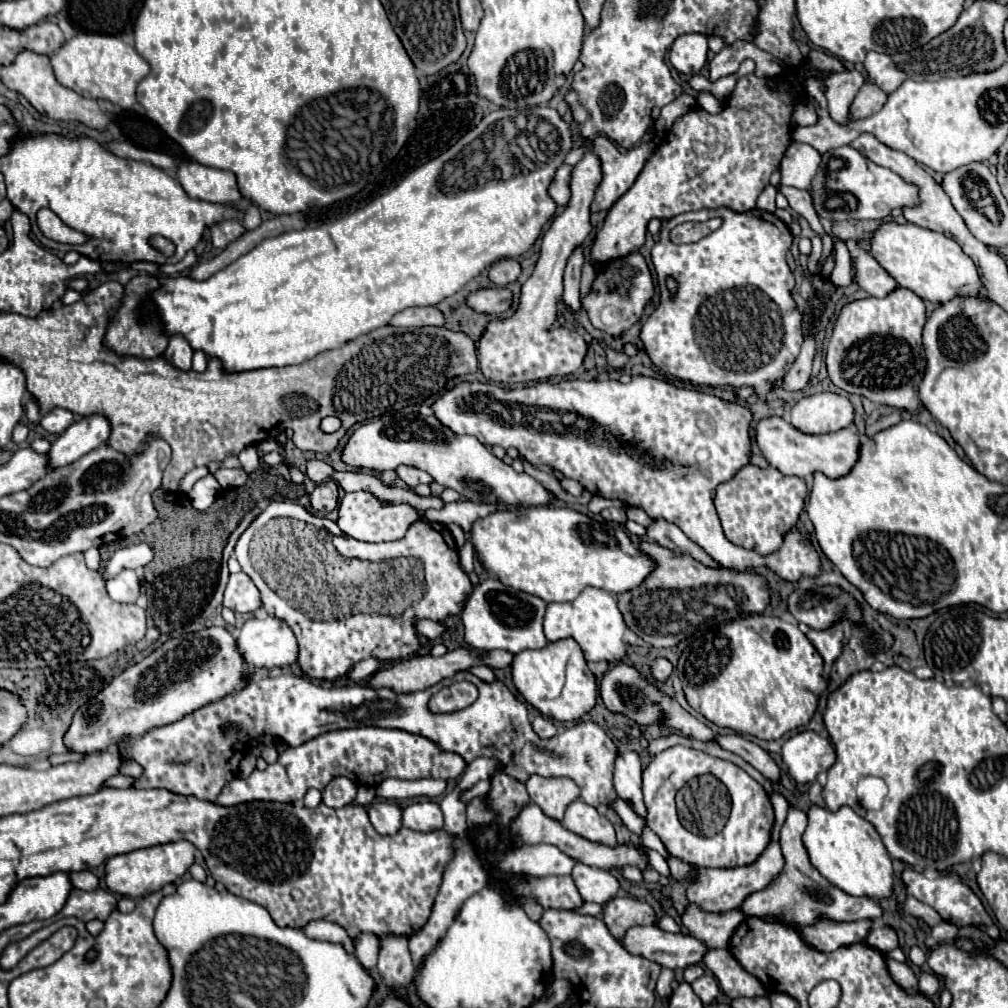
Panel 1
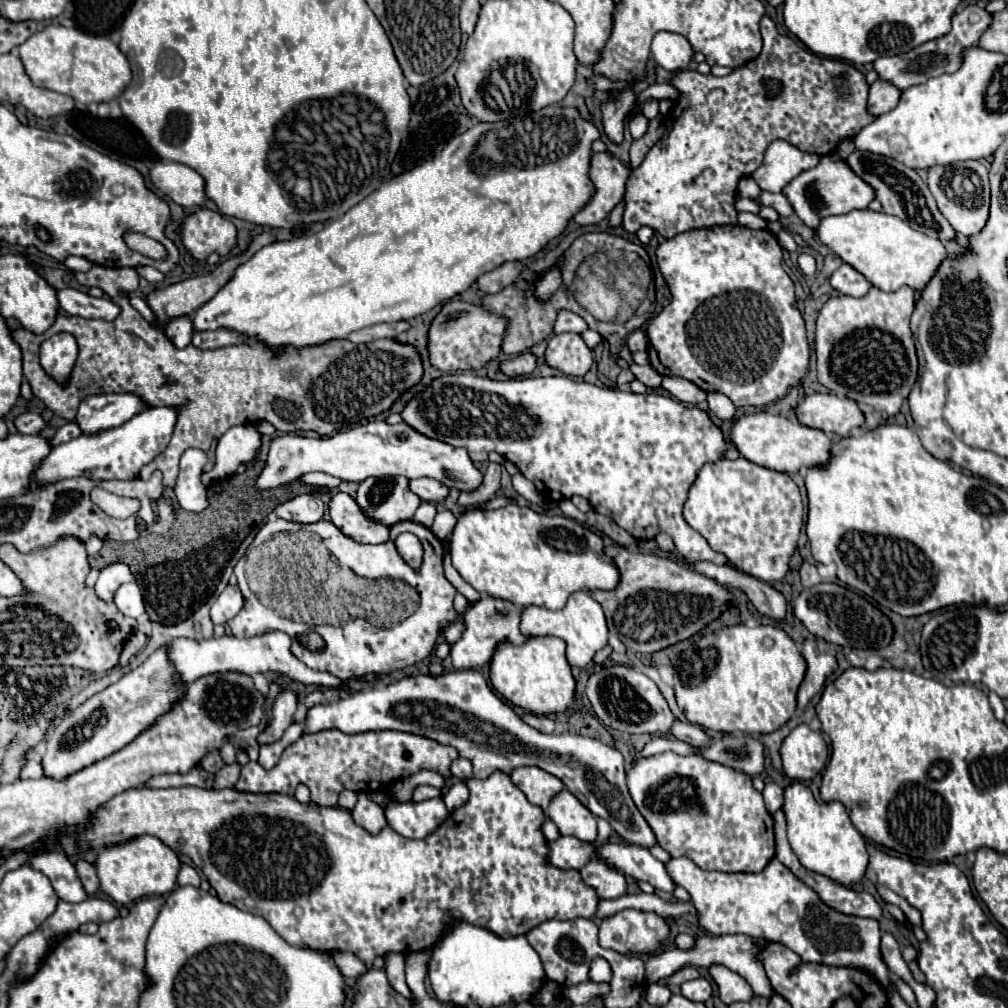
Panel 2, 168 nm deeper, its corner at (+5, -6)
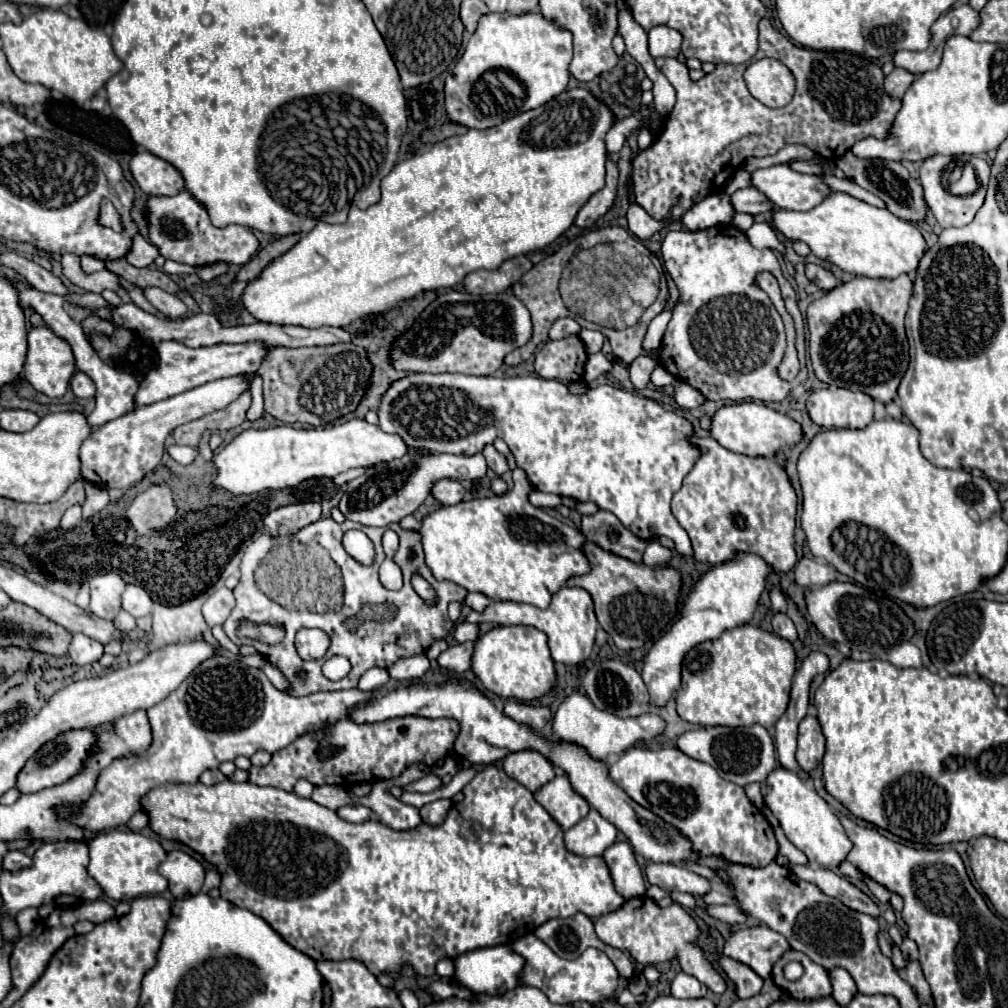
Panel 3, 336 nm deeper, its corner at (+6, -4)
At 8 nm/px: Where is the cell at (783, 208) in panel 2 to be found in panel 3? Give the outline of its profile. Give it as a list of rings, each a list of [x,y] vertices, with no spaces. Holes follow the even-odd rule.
[[[748,187],[748,189],[738,189],[736,193],[730,195],[730,203],[734,207],[734,213],[750,213],[750,215],[756,215],[756,213],[764,213],[764,211],[770,211],[774,205],[760,193],[756,191],[754,187]]]

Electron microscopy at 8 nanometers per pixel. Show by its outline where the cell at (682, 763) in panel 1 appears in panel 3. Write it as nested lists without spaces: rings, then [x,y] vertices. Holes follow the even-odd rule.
[[[640,749],[624,751],[610,767],[608,775],[636,803],[650,809],[666,823],[680,829],[700,855],[722,855],[728,861],[764,867],[778,855],[778,843],[770,823],[748,801],[744,789],[724,781],[708,763],[696,761],[680,749]]]

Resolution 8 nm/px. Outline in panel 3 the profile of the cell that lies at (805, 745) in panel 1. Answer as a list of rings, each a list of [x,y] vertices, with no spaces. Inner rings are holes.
[[[806,715],[800,721],[800,735],[798,735],[798,751],[796,751],[796,761],[804,771],[812,771],[822,763],[826,749],[826,739],[822,735],[820,723],[816,717]]]

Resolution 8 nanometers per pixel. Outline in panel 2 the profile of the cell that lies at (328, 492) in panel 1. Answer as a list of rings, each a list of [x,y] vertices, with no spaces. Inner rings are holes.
[[[299,495],[275,509],[277,517],[297,523],[317,523],[321,521],[325,503],[317,495]]]

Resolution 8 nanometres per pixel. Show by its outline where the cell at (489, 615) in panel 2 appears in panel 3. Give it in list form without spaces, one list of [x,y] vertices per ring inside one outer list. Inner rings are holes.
[[[472,641],[448,647],[436,661],[442,669],[464,673],[470,669],[470,659],[472,659]]]

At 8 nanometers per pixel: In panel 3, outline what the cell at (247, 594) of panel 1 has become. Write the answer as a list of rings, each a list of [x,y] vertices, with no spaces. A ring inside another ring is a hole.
[[[222,587],[202,605],[202,615],[206,623],[214,627],[214,625],[222,625],[232,609],[234,609],[234,595],[230,589]]]

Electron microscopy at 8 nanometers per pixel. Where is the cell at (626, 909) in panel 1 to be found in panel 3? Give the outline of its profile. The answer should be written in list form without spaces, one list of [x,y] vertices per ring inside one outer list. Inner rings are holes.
[[[646,895],[628,899],[620,909],[596,919],[596,935],[608,945],[620,951],[628,951],[630,957],[640,965],[656,965],[678,959],[682,971],[694,975],[710,991],[714,991],[716,995],[722,995],[726,991],[724,977],[706,959],[704,949],[694,945],[694,941],[700,937],[696,921],[678,903],[672,903],[670,907],[658,907]]]

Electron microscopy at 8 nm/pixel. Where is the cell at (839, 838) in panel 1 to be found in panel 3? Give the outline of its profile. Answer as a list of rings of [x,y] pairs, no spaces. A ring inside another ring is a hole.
[[[782,767],[772,769],[772,773],[766,777],[766,781],[760,783],[762,787],[762,799],[766,807],[776,815],[780,821],[780,827],[784,829],[786,837],[806,853],[812,865],[822,867],[838,867],[852,849],[850,839],[844,833],[844,827],[840,825],[836,813],[830,809],[830,805],[812,789],[812,785],[804,783],[796,773],[790,773]]]

